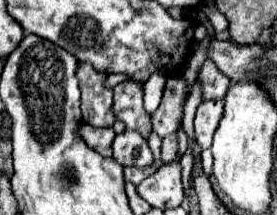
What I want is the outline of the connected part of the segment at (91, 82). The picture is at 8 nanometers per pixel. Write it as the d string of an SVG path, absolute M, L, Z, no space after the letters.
M79 64L77 78L81 90L81 110L87 124L111 128L115 122L111 112L113 90L103 86L107 74L97 72L91 64Z

